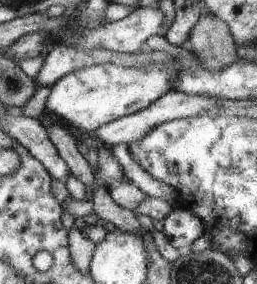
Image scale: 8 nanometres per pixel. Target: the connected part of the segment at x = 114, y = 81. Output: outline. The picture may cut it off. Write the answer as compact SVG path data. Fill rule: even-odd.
M112 64L90 66L60 78L51 86L45 110L64 120L72 129L96 131L100 126L146 109L158 101L162 94L173 90L178 66L174 67L122 67Z

